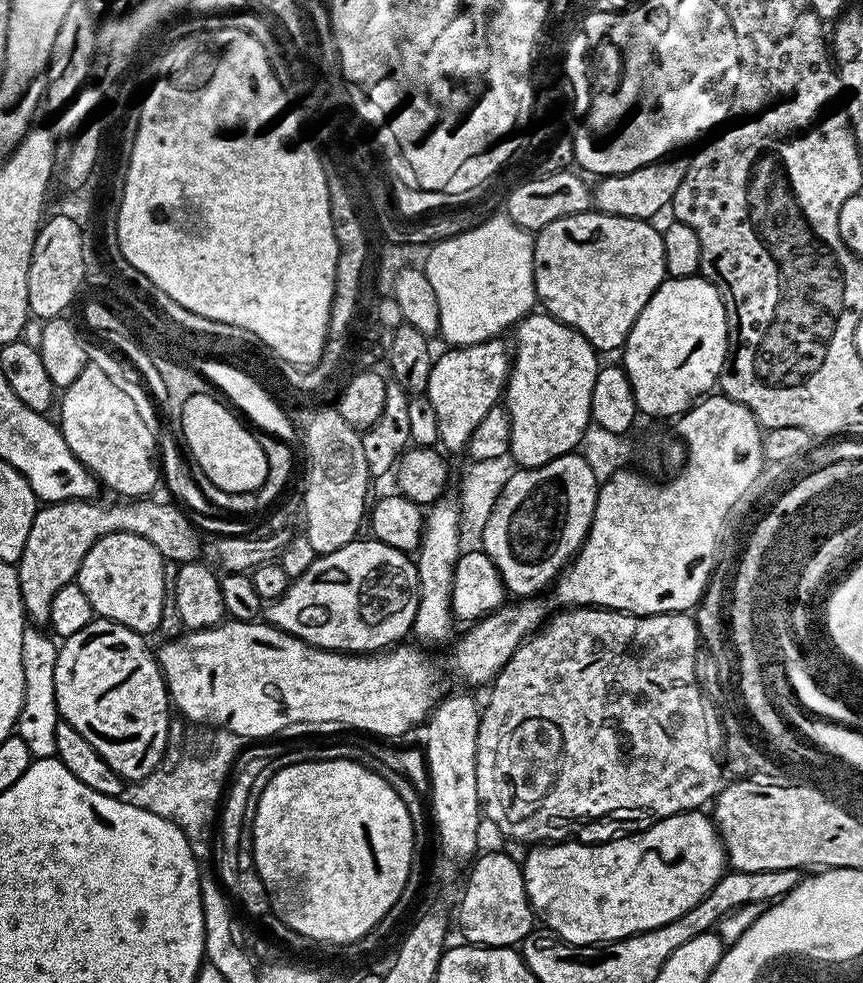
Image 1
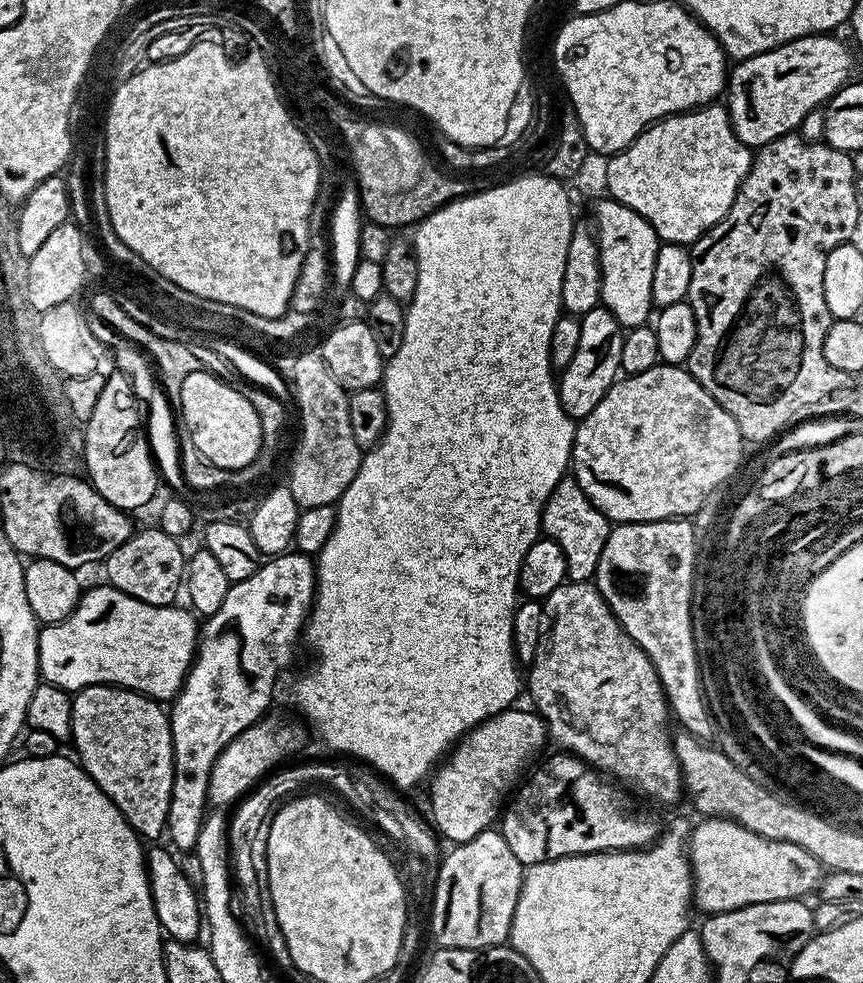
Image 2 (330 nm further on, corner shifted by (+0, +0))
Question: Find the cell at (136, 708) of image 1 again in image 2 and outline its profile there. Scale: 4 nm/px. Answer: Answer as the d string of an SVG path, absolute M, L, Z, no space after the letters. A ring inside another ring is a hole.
M110 684L81 688L72 696L71 743L76 744L79 763L118 806L128 825L145 841L152 840L148 842L165 835L172 801L172 721L160 708L141 692Z

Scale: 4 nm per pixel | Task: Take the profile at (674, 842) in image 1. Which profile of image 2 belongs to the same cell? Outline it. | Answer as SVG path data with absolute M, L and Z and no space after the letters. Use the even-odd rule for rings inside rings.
M704 818L701 824L691 829L688 838L688 862L692 866L692 891L694 904L704 914L729 912L751 904L765 904L779 900L799 900L807 897L807 892L815 893L822 879L822 865L802 846L790 842L767 840L754 830L746 830L733 820L723 818Z

